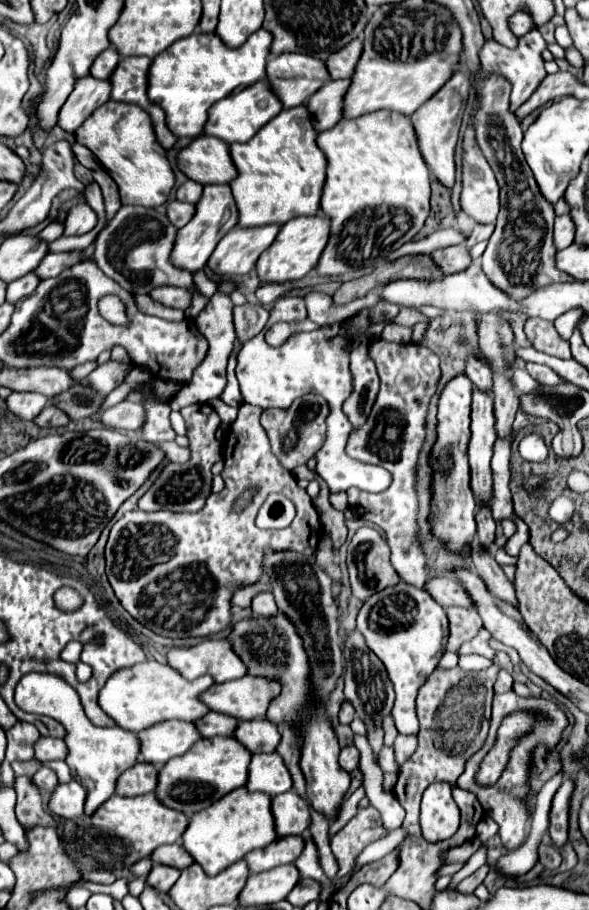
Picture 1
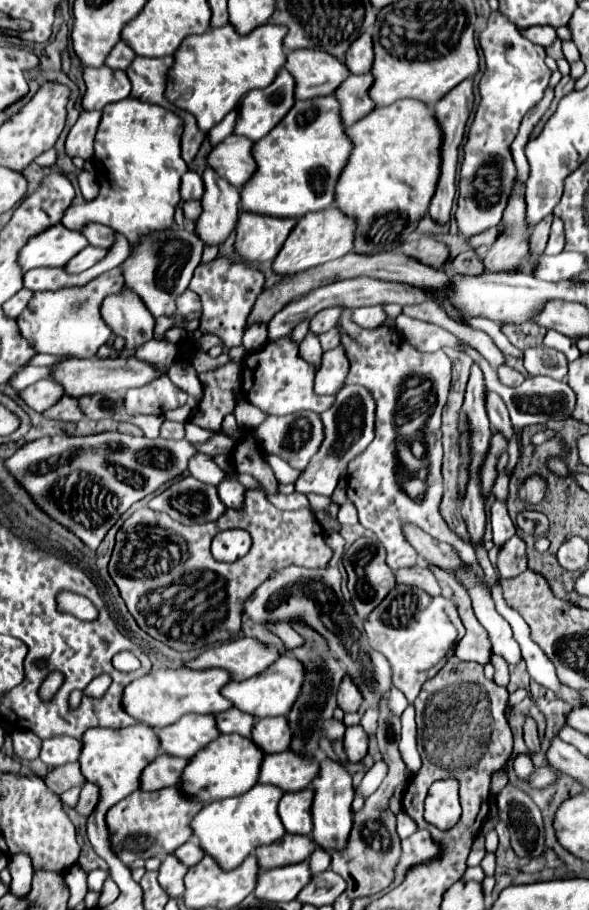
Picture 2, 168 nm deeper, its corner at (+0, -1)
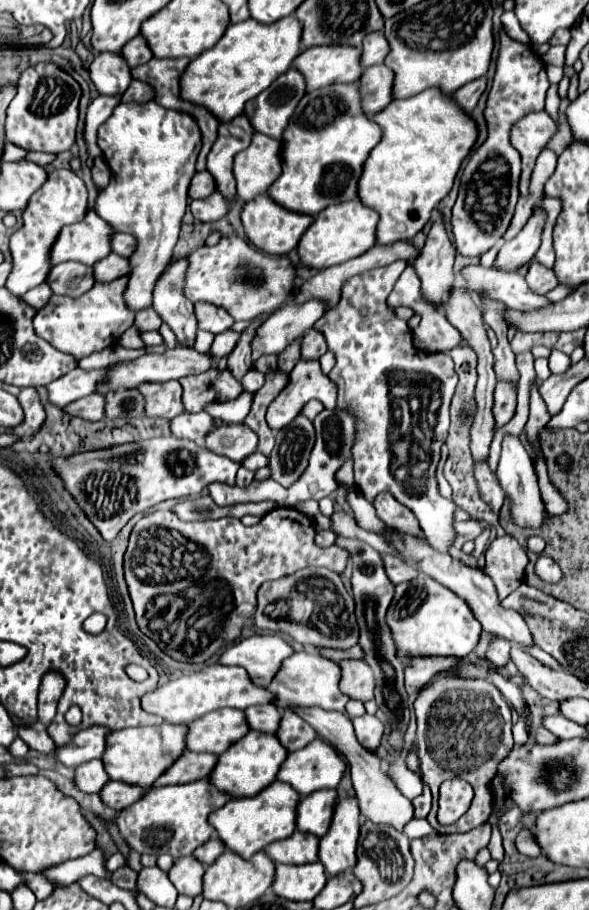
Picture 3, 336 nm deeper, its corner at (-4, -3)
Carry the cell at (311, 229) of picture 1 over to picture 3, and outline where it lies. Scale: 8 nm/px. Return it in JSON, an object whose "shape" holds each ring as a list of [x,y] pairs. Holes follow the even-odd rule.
{"shape":[[[352,199],[348,203],[336,203],[332,207],[326,207],[320,211],[314,219],[314,223],[306,229],[306,233],[300,239],[298,255],[300,261],[314,269],[326,269],[332,265],[340,265],[348,259],[354,259],[376,245],[376,225],[380,215],[366,207],[360,199]]]}

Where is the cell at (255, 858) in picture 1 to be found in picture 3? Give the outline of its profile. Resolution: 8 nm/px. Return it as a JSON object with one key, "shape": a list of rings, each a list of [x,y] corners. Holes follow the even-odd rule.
{"shape":[[[294,831],[292,837],[270,843],[266,853],[274,863],[314,863],[318,861],[318,837],[312,833]]]}

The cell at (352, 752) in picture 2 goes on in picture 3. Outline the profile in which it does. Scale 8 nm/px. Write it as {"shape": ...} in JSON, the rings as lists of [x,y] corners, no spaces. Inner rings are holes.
{"shape":[[[362,715],[362,717],[354,717],[354,731],[356,737],[360,741],[360,745],[364,747],[378,747],[384,735],[384,723],[376,717],[376,715]]]}

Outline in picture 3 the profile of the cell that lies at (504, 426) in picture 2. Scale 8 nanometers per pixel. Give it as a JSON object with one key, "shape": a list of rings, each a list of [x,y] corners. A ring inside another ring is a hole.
{"shape":[[[506,437],[504,439],[500,463],[498,463],[498,469],[496,469],[496,479],[498,479],[504,495],[512,501],[512,507],[510,507],[512,521],[518,527],[528,527],[528,529],[542,527],[544,521],[546,521],[546,509],[544,509],[544,503],[540,499],[540,491],[538,491],[538,481],[536,481],[532,459],[530,459],[526,447],[522,445],[522,441],[518,437]]]}

